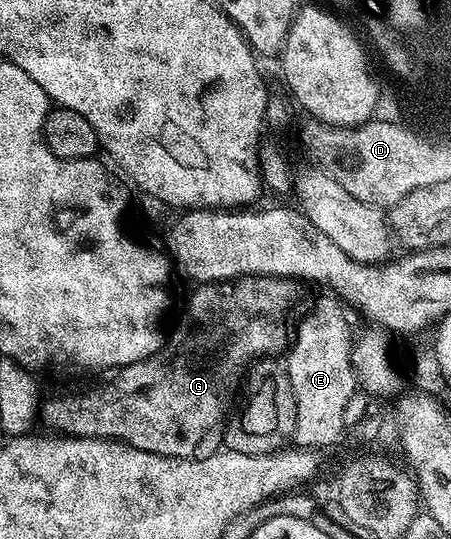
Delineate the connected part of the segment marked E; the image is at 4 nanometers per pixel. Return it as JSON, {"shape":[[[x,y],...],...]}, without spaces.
{"shape":[[[335,296],[327,297],[318,299],[316,307],[297,326],[295,323],[294,337],[286,350],[286,373],[296,401],[296,426],[292,438],[300,448],[332,446],[340,436],[342,438],[346,430],[344,409],[352,393],[358,390],[356,371],[350,365],[357,311]]]}

